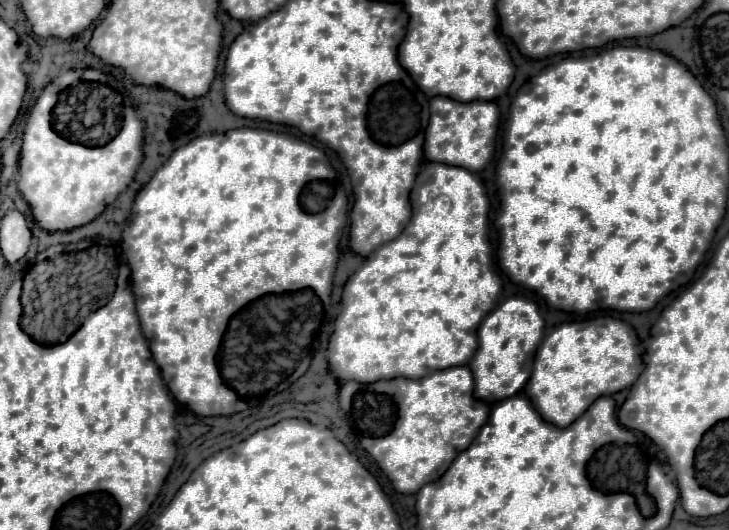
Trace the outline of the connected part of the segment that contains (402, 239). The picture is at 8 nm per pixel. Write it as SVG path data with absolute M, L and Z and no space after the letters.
M427 162L423 166L423 170L417 176L417 182L411 190L411 206L413 206L413 218L407 224L407 228L391 242L383 244L381 248L377 248L369 257L363 258L362 265L357 268L353 276L349 278L349 282L343 288L343 296L341 296L341 312L335 320L335 330L333 336L329 340L329 364L333 368L333 372L337 374L337 378L341 382L347 380L359 380L365 384L371 384L375 380L389 380L395 376L405 376L405 378L423 378L433 370L443 370L443 368L451 368L451 366L459 366L459 364L467 364L479 342L477 342L477 330L479 324L483 322L485 314L489 314L495 306L495 298L501 292L501 274L495 270L495 262L493 262L493 252L491 252L491 244L487 240L487 214L489 214L489 198L485 192L483 182L471 174L469 170L461 168L461 166L449 166L449 164L441 164L441 162Z

